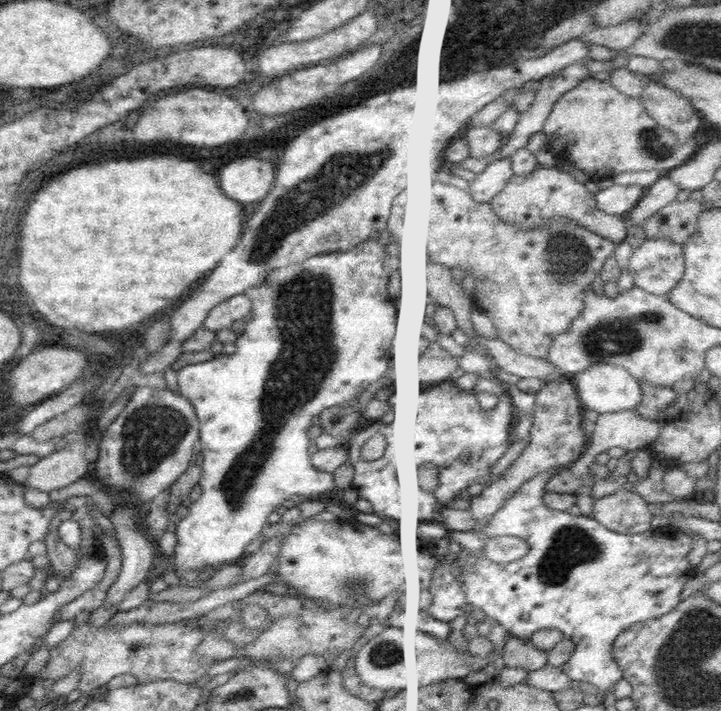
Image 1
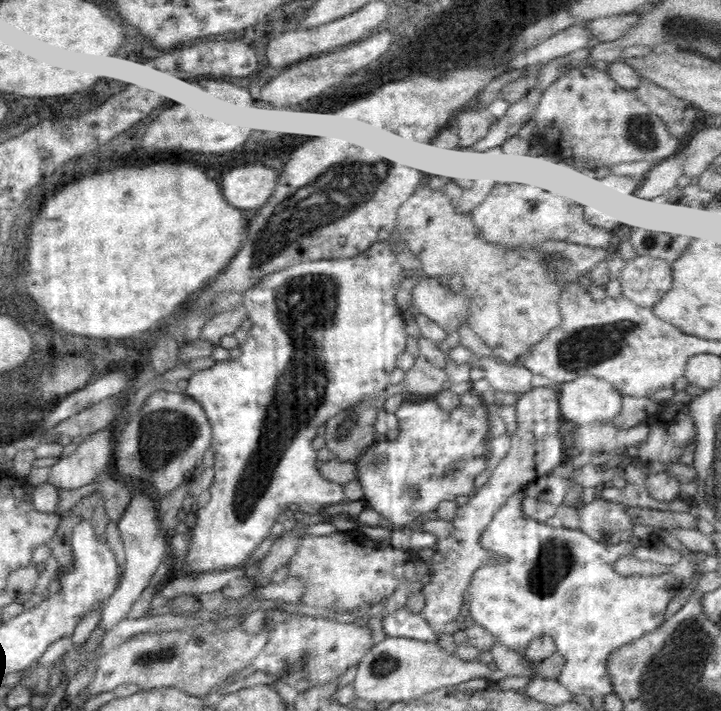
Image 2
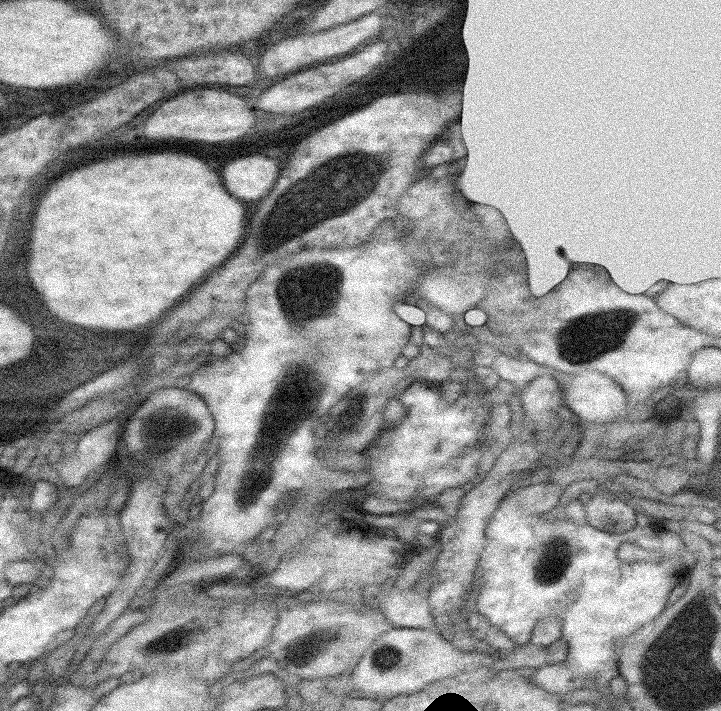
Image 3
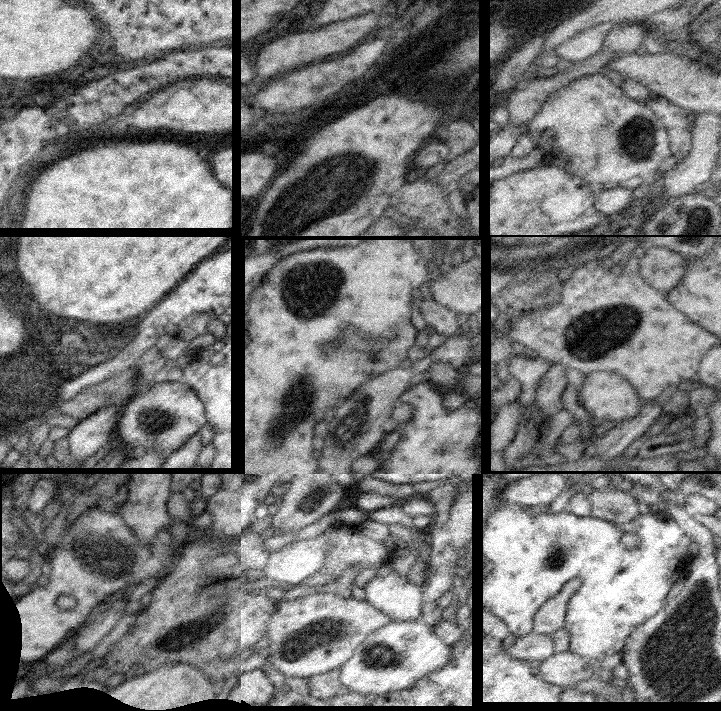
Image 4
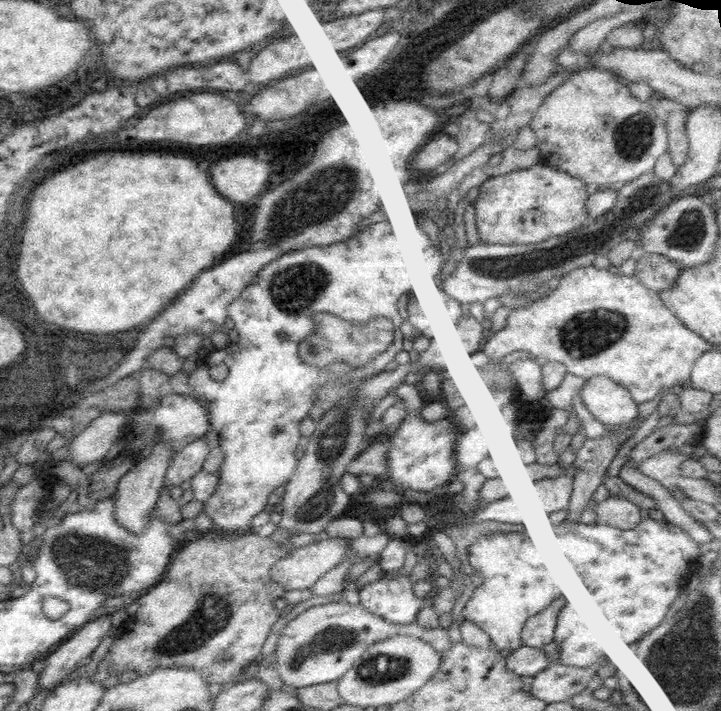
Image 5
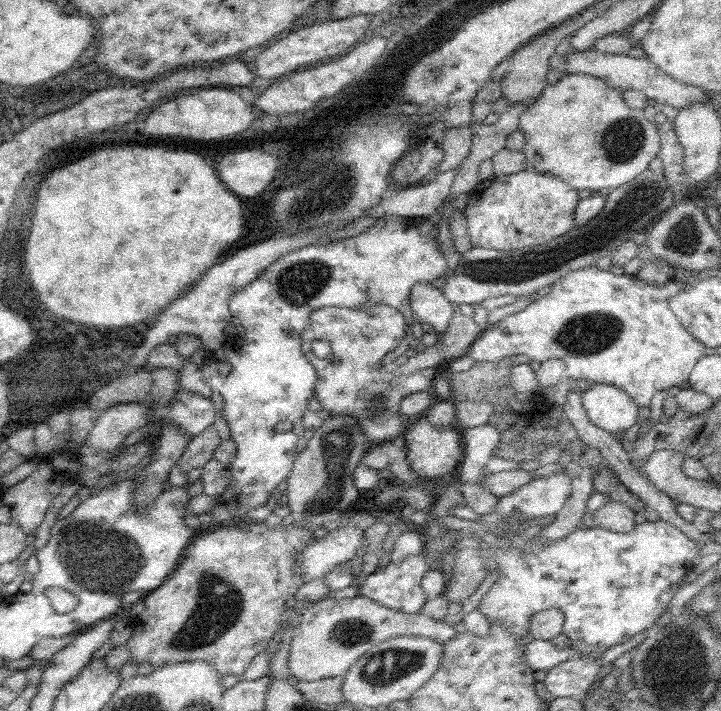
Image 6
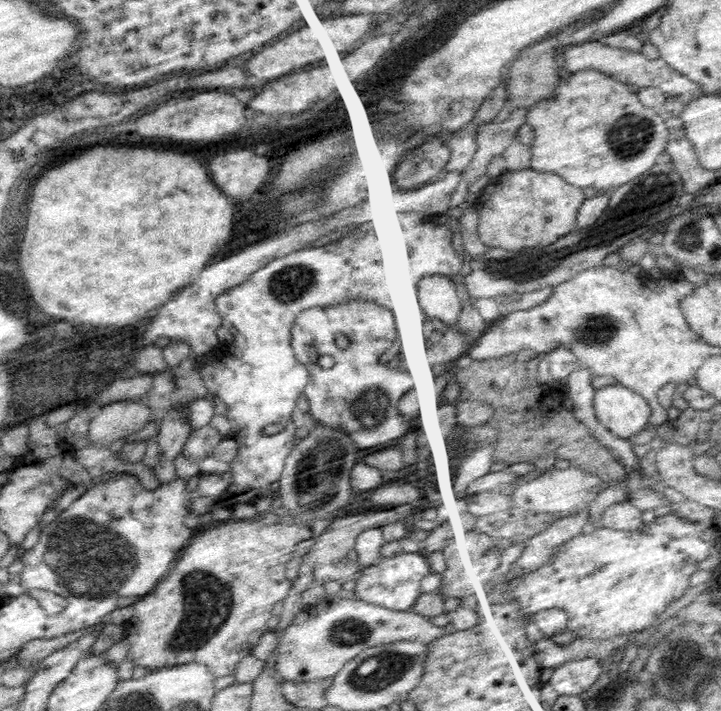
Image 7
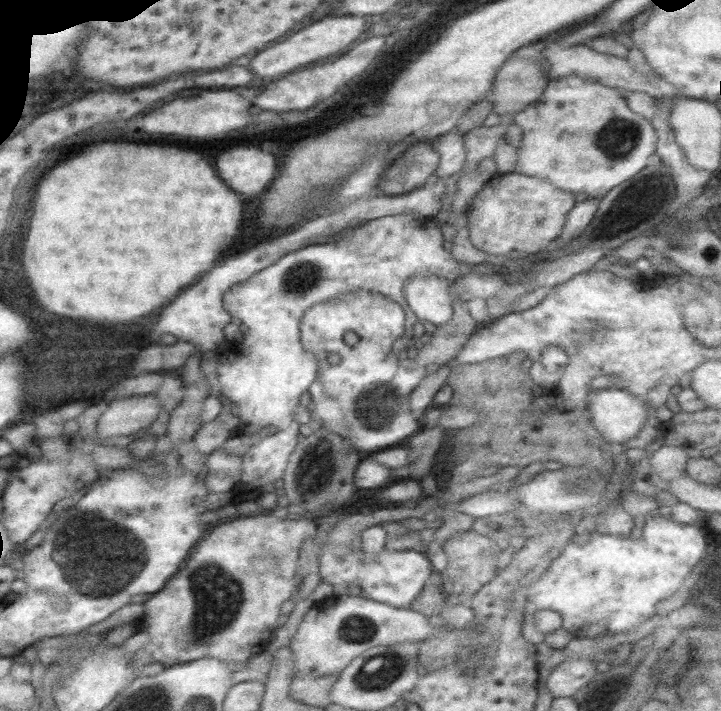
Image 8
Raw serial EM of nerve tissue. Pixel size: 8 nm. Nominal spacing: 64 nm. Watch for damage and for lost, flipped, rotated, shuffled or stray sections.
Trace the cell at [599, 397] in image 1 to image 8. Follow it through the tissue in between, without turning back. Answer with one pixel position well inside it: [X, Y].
[617, 416]

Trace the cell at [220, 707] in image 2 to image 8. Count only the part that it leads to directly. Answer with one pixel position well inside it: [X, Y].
[243, 700]

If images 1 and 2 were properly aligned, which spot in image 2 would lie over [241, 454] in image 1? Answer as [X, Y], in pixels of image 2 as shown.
[249, 462]

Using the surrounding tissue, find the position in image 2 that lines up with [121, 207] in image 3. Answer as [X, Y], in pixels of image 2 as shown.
[117, 218]

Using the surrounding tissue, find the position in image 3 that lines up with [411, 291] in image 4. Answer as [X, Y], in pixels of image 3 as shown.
[407, 289]

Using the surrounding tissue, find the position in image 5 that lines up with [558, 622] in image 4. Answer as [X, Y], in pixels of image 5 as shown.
[547, 637]

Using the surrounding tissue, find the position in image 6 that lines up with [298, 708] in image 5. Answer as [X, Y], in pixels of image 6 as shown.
[306, 703]

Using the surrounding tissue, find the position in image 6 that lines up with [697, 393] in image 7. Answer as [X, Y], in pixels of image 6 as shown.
[690, 395]

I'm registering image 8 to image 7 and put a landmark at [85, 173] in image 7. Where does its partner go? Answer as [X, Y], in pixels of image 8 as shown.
[92, 171]

